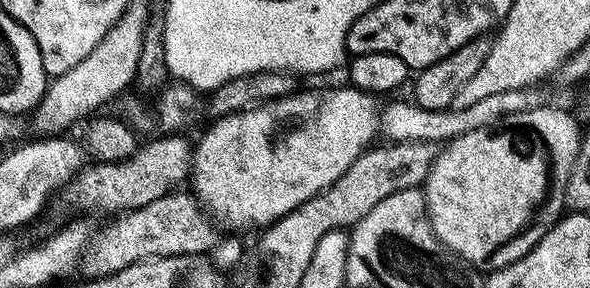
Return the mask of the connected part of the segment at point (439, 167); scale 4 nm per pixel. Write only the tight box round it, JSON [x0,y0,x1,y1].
[424,121,550,267]

